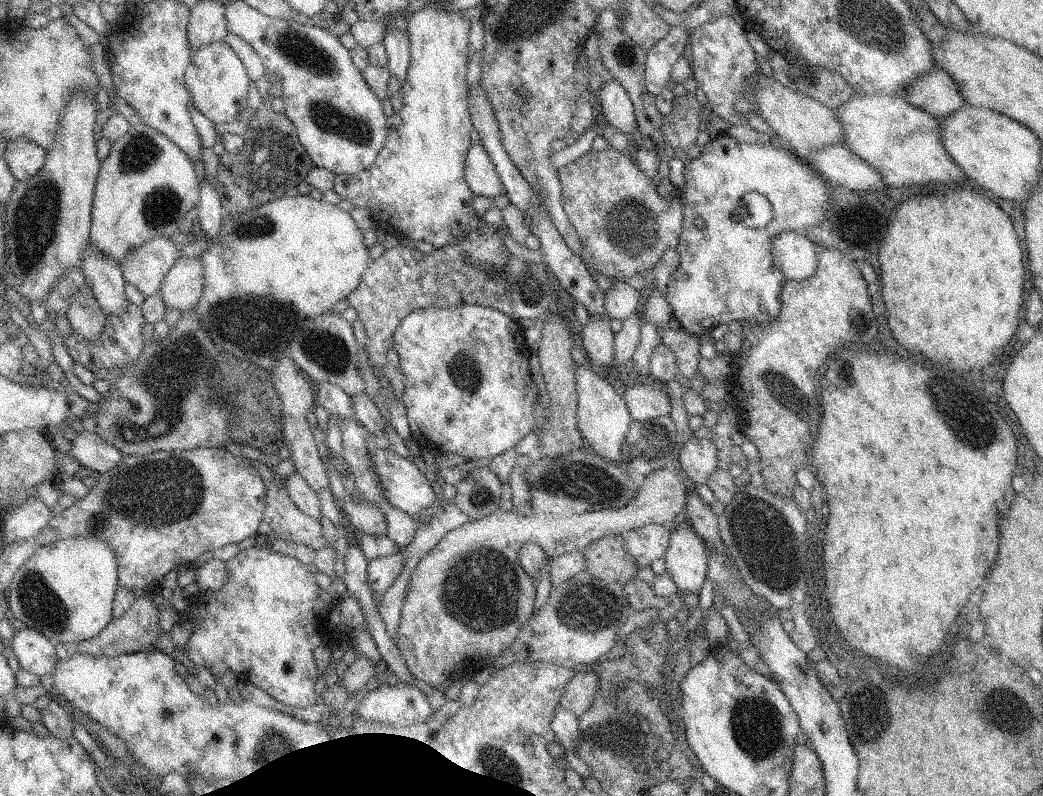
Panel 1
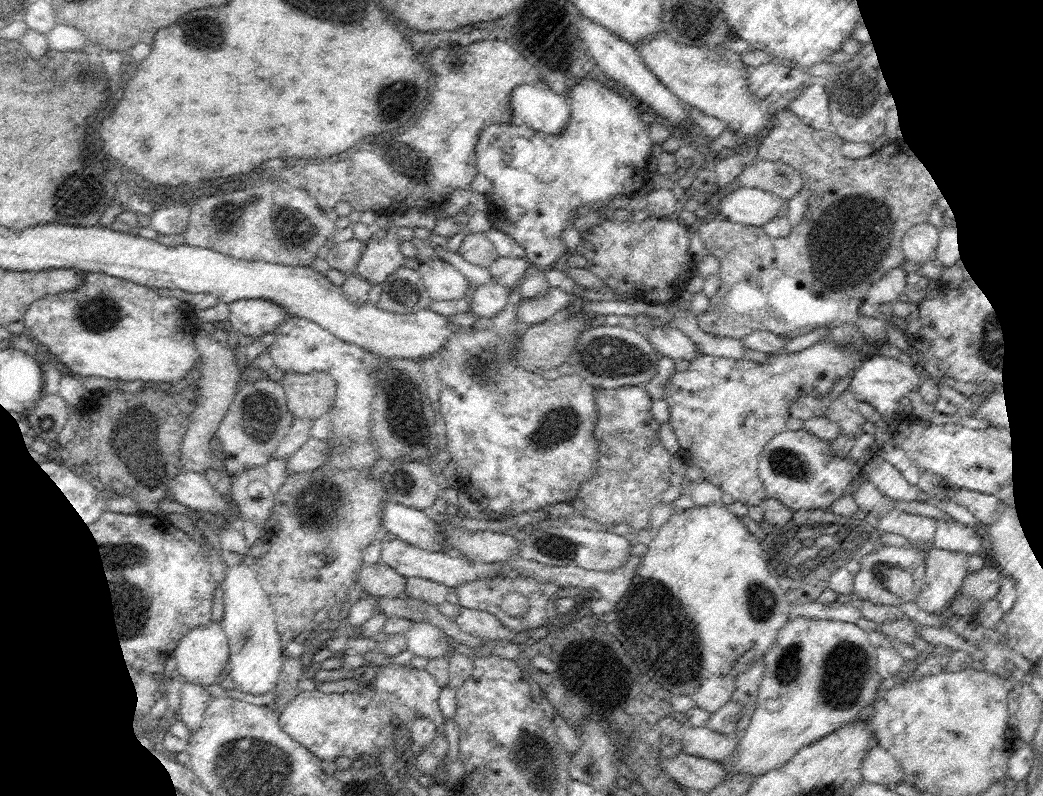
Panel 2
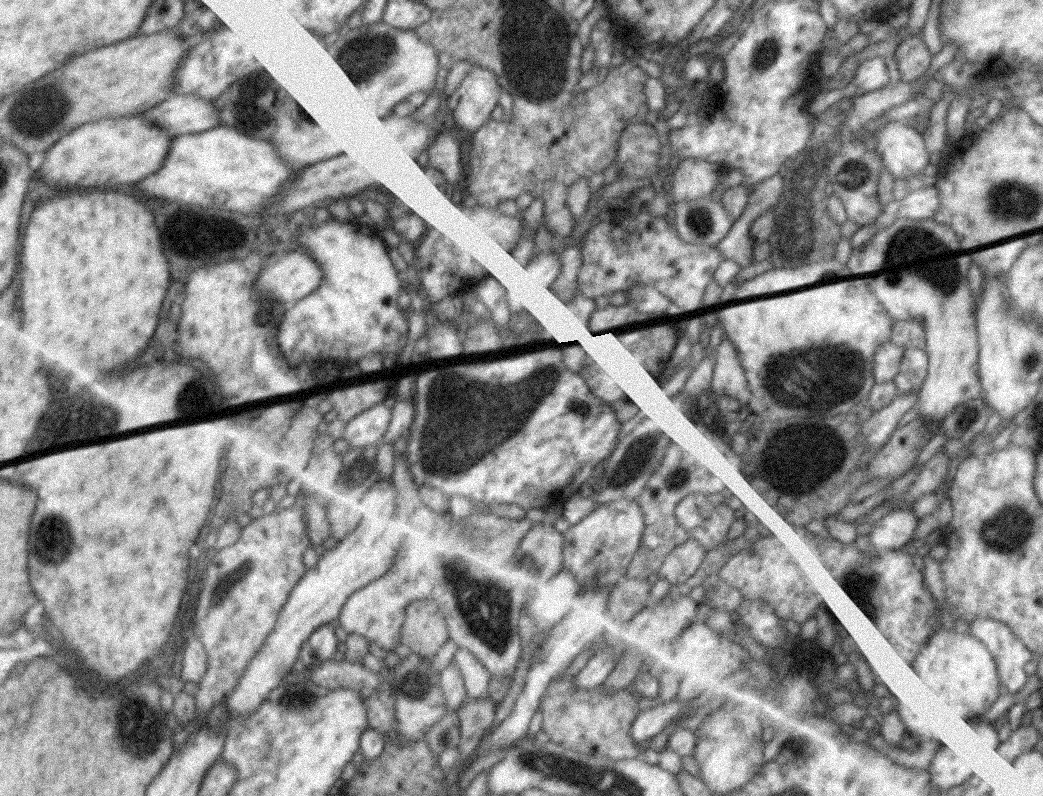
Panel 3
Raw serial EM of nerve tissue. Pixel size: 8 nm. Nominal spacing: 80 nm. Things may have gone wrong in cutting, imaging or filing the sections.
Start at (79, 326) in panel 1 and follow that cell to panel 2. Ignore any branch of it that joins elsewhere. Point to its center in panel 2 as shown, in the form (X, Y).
(705, 774)

